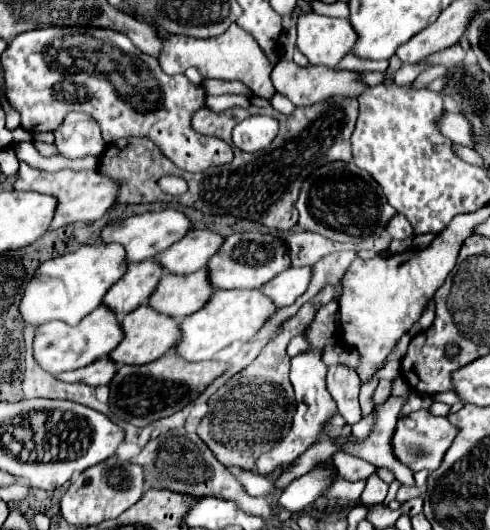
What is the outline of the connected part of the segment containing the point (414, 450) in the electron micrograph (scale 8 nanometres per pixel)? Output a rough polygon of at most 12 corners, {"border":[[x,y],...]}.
{"border":[[417,410],[397,420],[393,456],[437,470],[455,438],[447,418]]}

